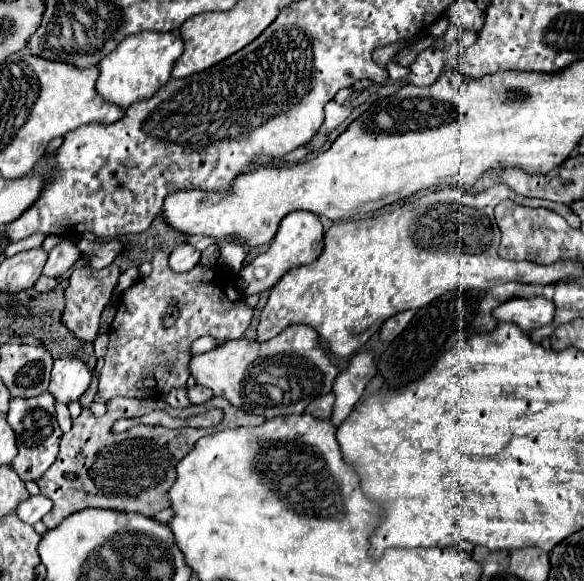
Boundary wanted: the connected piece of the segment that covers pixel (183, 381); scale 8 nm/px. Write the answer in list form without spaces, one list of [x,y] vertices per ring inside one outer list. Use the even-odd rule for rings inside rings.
[[[155,252],[151,258],[151,274],[147,278],[139,278],[131,288],[127,288],[121,300],[127,300],[127,308],[119,308],[109,332],[109,348],[105,354],[105,366],[101,370],[99,380],[99,396],[103,400],[111,400],[115,396],[143,398],[143,390],[155,390],[157,396],[167,394],[173,388],[187,388],[189,362],[193,358],[191,344],[201,336],[213,336],[219,342],[243,338],[245,330],[253,320],[253,308],[247,306],[241,290],[237,286],[237,276],[231,270],[221,270],[221,266],[203,266],[197,264],[193,270],[185,274],[177,274],[167,264],[167,252]],[[175,304],[177,318],[171,326],[165,326],[167,308]]]

